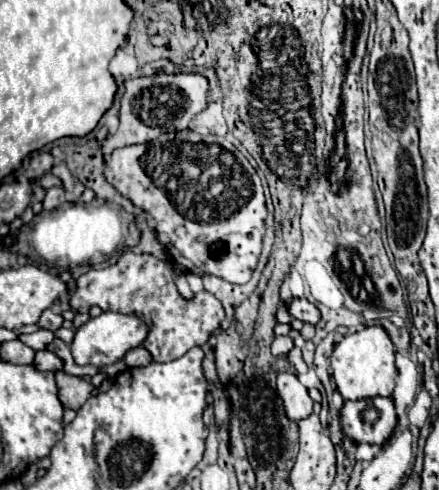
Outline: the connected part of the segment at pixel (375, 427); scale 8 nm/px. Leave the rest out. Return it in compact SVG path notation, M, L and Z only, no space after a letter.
M390 397L346 401L340 423L352 441L384 445L396 427L394 403Z

